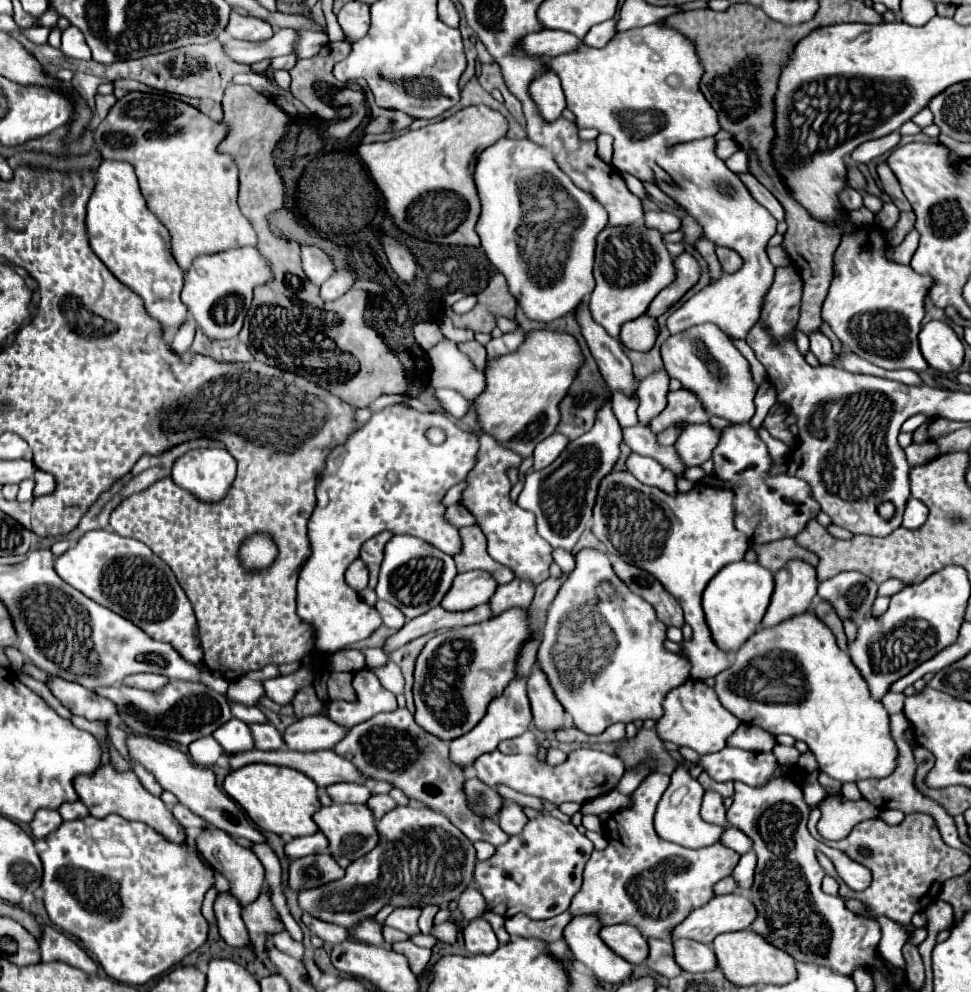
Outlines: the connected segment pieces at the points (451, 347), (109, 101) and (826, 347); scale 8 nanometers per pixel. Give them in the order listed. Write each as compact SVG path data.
M444 338L428 350L431 362L430 384L433 388L456 386L458 392L474 400L484 390L484 372L476 370L472 362L460 354L454 340Z
M108 94L108 96L96 96L96 116L102 120L106 114L108 114L108 110L110 110L110 106L116 102L116 98L114 98L114 94Z
M814 332L814 334L808 334L810 338L810 350L816 354L818 362L820 364L830 364L832 358L834 358L834 352L832 352L832 342L822 334L822 332Z

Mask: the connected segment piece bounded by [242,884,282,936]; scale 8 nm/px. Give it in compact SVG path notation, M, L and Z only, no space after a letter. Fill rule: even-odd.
M264 884L264 888L262 888L260 898L258 898L254 904L242 908L242 918L244 918L246 928L248 928L250 934L268 932L268 934L272 936L274 932L282 930L282 924L278 922L278 914L276 914L276 910L272 908L270 898L266 896L266 884Z

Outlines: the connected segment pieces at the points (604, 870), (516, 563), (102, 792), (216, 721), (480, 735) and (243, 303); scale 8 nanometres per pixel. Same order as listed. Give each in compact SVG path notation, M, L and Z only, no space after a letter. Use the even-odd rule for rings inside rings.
M666 774L646 776L630 794L630 806L614 812L604 822L608 846L592 852L584 868L584 884L568 908L572 916L594 914L604 926L632 924L646 938L670 940L670 930L690 910L704 906L714 896L712 886L732 874L740 856L720 842L700 850L686 850L684 846L658 838L652 818L668 782L670 776Z
M480 434L480 450L476 456L476 464L466 478L466 488L462 492L460 504L476 518L476 524L482 528L488 540L488 554L496 562L508 566L518 580L528 580L538 586L538 582L544 582L550 576L550 564L554 560L550 544L536 534L534 514L522 510L508 496L512 484L506 472L510 468L520 468L520 464L522 458L518 454L500 446L492 436Z
M112 764L100 766L94 776L78 776L74 780L74 788L78 790L80 800L86 804L86 808L90 810L90 814L94 818L106 818L108 814L118 814L126 820L138 820L138 822L150 826L152 830L162 834L168 842L174 842L174 844L186 842L186 832L180 826L180 822L172 816L172 812L164 806L164 802L160 798L148 794L142 788L142 784L134 772L120 774L112 768Z
M266 666L262 670L250 672L242 676L236 682L230 682L226 694L218 694L202 684L196 682L170 682L170 686L164 686L160 692L146 692L138 688L128 686L110 686L110 688L98 688L96 692L108 700L112 700L118 706L122 722L134 732L134 734L148 734L150 738L170 740L178 744L192 744L198 738L214 734L218 726L228 722L232 718L230 704L238 702L244 706L254 706L258 698L264 694L262 682L268 678L278 676L276 666Z
M526 678L512 680L506 686L506 690L502 692L502 696L494 698L494 702L490 702L488 712L482 718L482 722L478 722L478 726L474 726L474 730L470 730L468 734L450 742L450 762L464 768L464 770L472 768L472 764L478 756L492 752L502 740L524 734L528 730L530 722L532 722L532 714L530 714L530 702L526 696Z
M254 246L198 256L186 270L182 302L210 340L230 340L236 338L242 328L246 310L252 302L254 286L268 282L270 276L272 274L266 260Z

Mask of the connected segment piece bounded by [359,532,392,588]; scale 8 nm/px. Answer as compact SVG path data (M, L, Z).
M382 532L378 536L370 538L366 541L360 549L360 559L364 560L364 564L368 566L370 570L370 588L376 588L376 582L378 582L378 576L380 571L380 564L382 564L382 554L384 554L384 546L386 542L392 538L390 532Z

